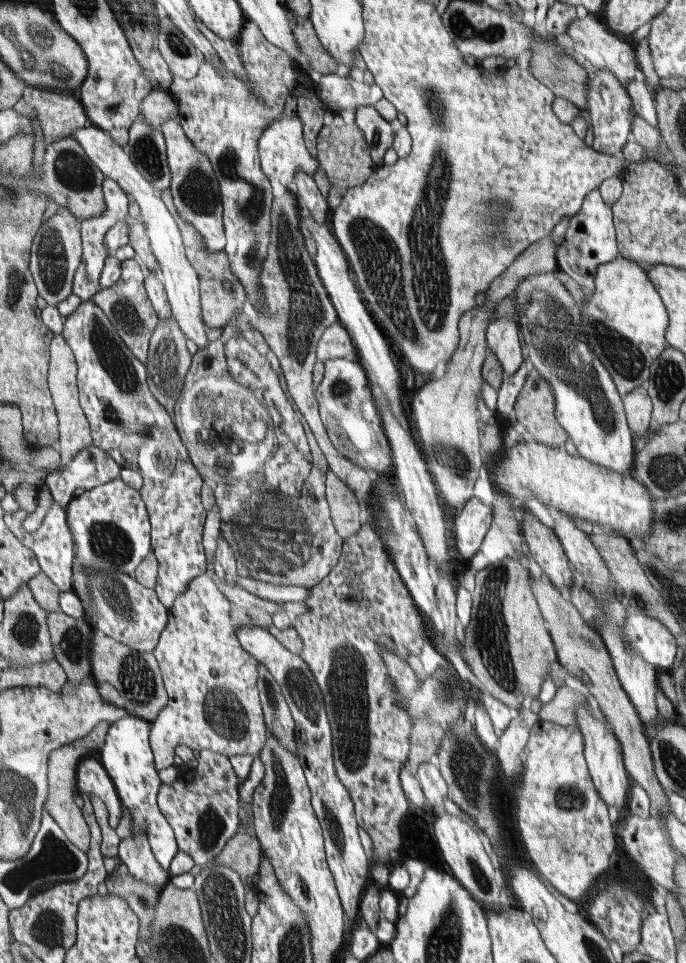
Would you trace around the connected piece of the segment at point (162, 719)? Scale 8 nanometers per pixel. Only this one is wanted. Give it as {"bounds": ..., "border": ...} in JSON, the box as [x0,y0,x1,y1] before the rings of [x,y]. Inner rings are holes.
{"bounds":[149,572,267,770],"border":[[[206,572],[189,584],[170,608],[166,630],[162,632],[153,655],[162,672],[168,695],[168,704],[151,723],[149,741],[156,770],[174,766],[175,748],[186,745],[192,750],[208,749],[230,758],[252,755],[262,750],[267,742],[267,726],[259,699],[257,660],[245,651],[236,636],[231,620],[231,601]]]}

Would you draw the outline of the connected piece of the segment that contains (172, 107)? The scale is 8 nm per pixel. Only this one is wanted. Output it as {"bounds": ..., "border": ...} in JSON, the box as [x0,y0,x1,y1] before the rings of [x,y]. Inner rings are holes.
{"bounds":[139,90,178,128],"border":[[[152,90],[151,94],[143,100],[142,110],[139,116],[145,120],[150,126],[160,128],[170,118],[178,115],[178,106],[172,100],[172,95],[168,92],[160,92],[160,90]]]}

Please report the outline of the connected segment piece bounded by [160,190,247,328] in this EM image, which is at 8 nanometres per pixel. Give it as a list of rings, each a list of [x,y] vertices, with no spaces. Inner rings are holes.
[[[170,190],[162,191],[160,196],[168,207],[170,214],[173,214],[173,217],[177,220],[185,246],[185,255],[197,272],[203,323],[207,328],[223,327],[231,322],[231,318],[236,311],[242,311],[242,306],[244,306],[247,299],[246,289],[239,281],[239,277],[231,271],[231,263],[228,260],[227,252],[224,250],[208,252],[203,240],[201,240],[200,233],[189,222],[179,216]]]

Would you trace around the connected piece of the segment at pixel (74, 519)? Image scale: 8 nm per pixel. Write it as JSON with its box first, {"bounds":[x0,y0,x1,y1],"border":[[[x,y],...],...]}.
{"bounds":[67,478,151,577],"border":[[[121,478],[84,491],[67,504],[67,522],[71,535],[76,536],[75,554],[84,562],[85,571],[118,569],[134,577],[136,567],[150,554],[151,530],[148,513],[138,489]]]}

